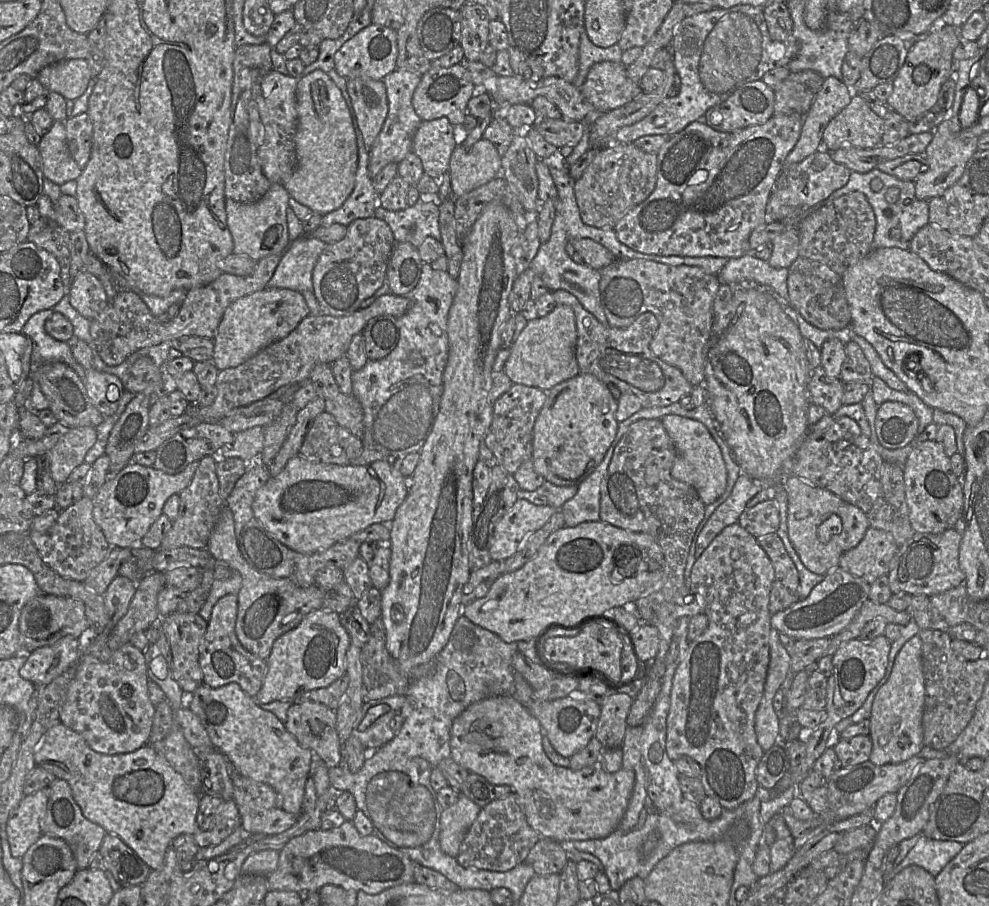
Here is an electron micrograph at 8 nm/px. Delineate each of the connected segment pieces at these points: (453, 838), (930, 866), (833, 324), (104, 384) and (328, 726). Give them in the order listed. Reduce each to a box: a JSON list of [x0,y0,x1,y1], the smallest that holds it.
[[439,795,481,858],[886,836,965,882],[787,256,851,330],[85,368,125,416],[284,701,342,768]]

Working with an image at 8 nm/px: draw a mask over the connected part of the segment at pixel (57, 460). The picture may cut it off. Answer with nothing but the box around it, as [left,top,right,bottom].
[48,427,97,485]

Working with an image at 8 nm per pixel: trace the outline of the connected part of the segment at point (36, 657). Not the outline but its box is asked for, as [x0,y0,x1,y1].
[20,636,82,686]

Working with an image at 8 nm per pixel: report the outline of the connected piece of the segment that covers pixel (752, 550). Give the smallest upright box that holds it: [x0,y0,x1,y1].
[666,522,775,809]

